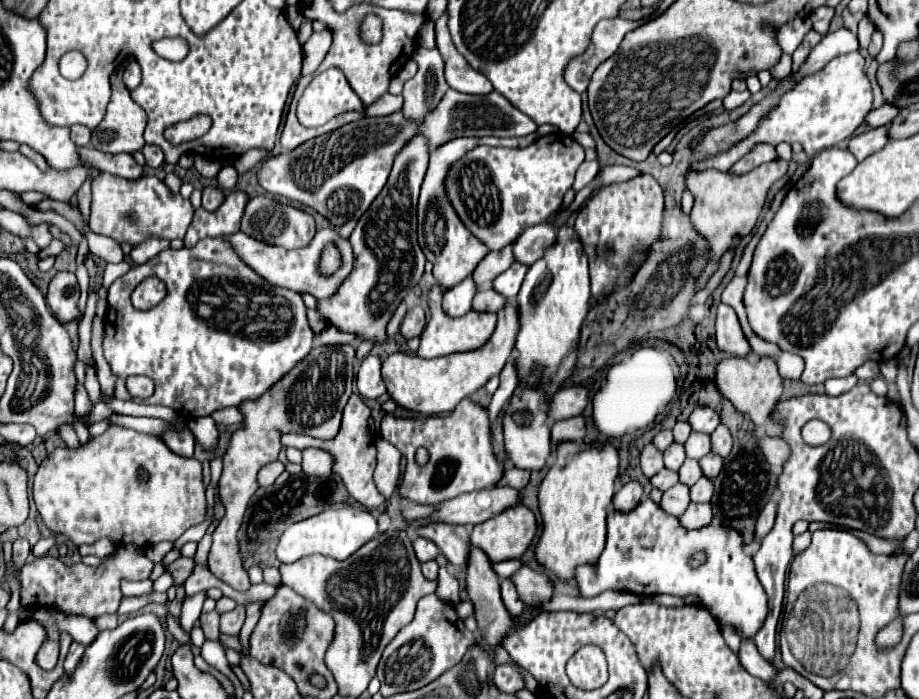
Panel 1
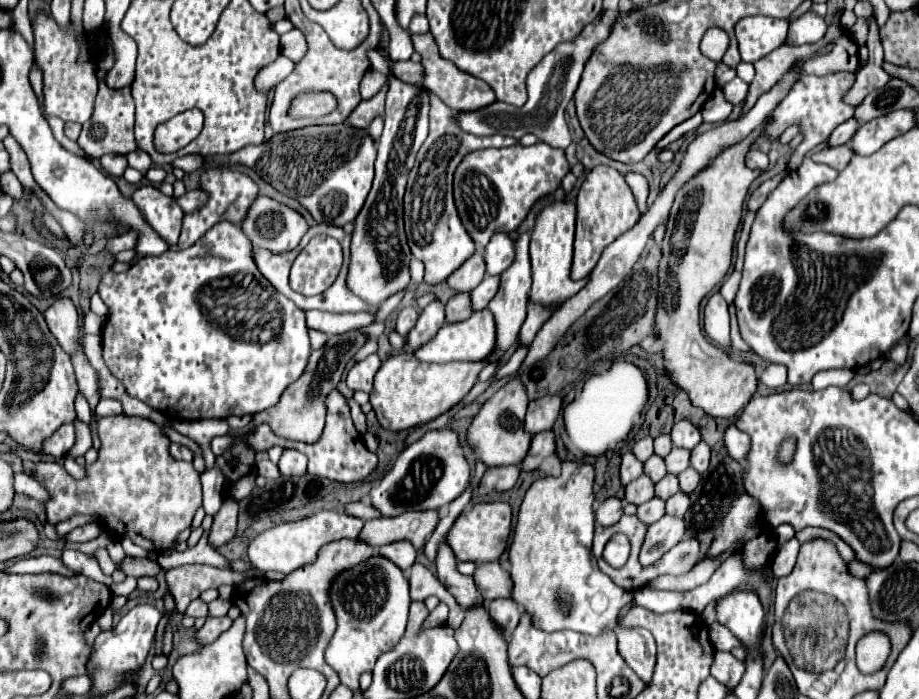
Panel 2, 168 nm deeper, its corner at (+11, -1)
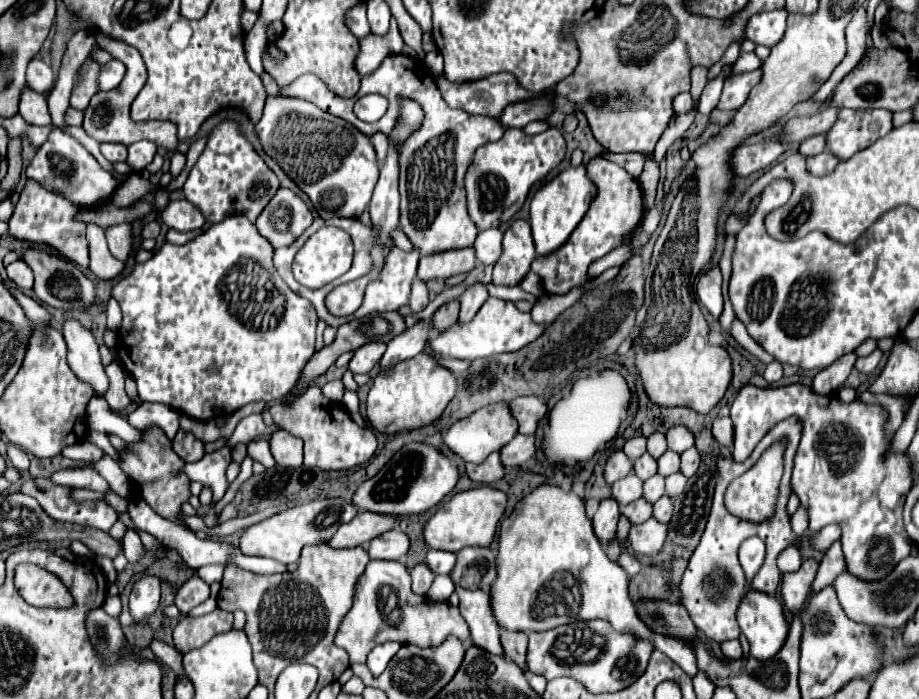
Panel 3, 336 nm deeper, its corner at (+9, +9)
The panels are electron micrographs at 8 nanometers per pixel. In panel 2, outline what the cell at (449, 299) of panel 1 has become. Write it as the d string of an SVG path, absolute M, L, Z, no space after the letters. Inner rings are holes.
M433 300L427 308L423 308L417 324L409 332L407 350L419 348L419 344L431 340L431 336L435 336L435 332L441 328L441 324L445 324L445 306L439 300Z

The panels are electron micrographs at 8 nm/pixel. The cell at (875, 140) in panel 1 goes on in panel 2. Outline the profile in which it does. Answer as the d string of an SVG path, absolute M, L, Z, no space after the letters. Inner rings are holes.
M849 144L825 146L823 150L815 152L811 158L813 158L813 160L821 160L823 164L829 164L829 166L833 166L835 170L841 172L841 170L849 164L849 160L853 158L853 148L851 148Z

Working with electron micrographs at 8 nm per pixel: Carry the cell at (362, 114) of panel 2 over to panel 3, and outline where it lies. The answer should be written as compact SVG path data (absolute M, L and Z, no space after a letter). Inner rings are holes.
M389 54L375 72L361 78L361 90L357 92L355 98L349 98L349 100L333 94L325 86L325 82L321 82L321 78L317 78L315 74L299 76L289 86L281 88L279 94L313 102L321 110L347 120L369 138L375 132L383 132L387 138L391 138L391 132L399 122L399 100L401 98L415 100L423 108L423 114L425 114L423 122L411 136L397 142L401 228L407 234L407 238L413 242L413 246L421 250L423 256L473 246L477 238L477 226L467 214L463 180L465 180L465 172L469 164L473 162L475 150L489 142L497 142L503 136L503 128L497 120L485 118L485 116L473 116L463 110L449 108L445 100L441 98L441 92L437 88L433 74L427 68L423 68L423 64L417 58L411 58L407 54ZM367 94L381 94L389 100L387 114L375 124L361 122L353 114L353 104Z

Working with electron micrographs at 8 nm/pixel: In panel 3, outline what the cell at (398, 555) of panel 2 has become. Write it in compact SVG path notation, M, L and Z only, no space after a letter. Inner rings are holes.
M393 528L369 542L367 554L371 560L403 560L409 552L409 538Z

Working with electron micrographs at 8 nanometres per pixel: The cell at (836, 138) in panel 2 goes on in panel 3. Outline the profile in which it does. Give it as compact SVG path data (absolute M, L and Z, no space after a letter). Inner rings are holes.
M813 136L813 138L805 140L805 142L801 142L801 146L799 146L797 152L799 152L803 158L811 158L811 156L821 154L823 150L825 150L825 138L823 138L823 136Z

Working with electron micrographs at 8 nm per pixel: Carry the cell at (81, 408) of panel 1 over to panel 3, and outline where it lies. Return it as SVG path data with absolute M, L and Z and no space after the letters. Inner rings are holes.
M110 490L105 494L105 501L107 504L109 504L111 507L115 508L115 511L118 514L128 512L128 505L129 502L127 499L120 497L115 492Z

